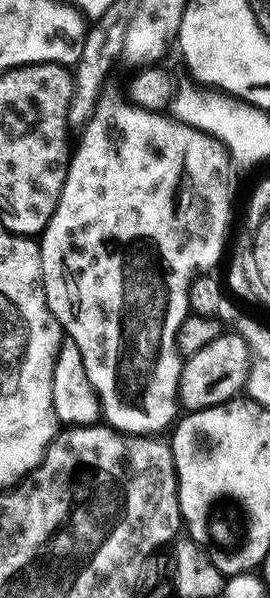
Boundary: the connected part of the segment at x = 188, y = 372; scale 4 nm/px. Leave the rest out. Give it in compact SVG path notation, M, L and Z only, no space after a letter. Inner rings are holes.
M220 333L194 355L197 359L188 356L193 363L187 359L182 362L181 372L184 373L185 379L182 377L178 379L177 398L185 395L185 399L180 403L180 406L183 408L186 403L189 403L189 406L184 409L186 412L202 411L208 407L219 405L217 399L225 403L228 401L225 395L229 396L230 399L235 399L246 390L251 360L247 343L243 341L243 337L236 333L230 333L230 335Z

